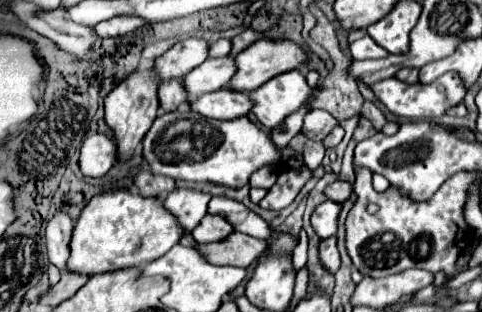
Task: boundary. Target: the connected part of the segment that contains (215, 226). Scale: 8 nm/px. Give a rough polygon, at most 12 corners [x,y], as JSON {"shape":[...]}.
{"shape":[[207,213],[191,235],[197,243],[225,239],[233,227]]}

